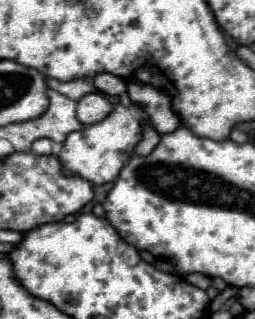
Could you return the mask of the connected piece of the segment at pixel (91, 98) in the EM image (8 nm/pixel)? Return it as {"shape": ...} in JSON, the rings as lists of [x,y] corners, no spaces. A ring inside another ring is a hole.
{"shape":[[[89,93],[77,101],[77,119],[83,125],[103,121],[111,113],[113,105],[103,93]]]}

